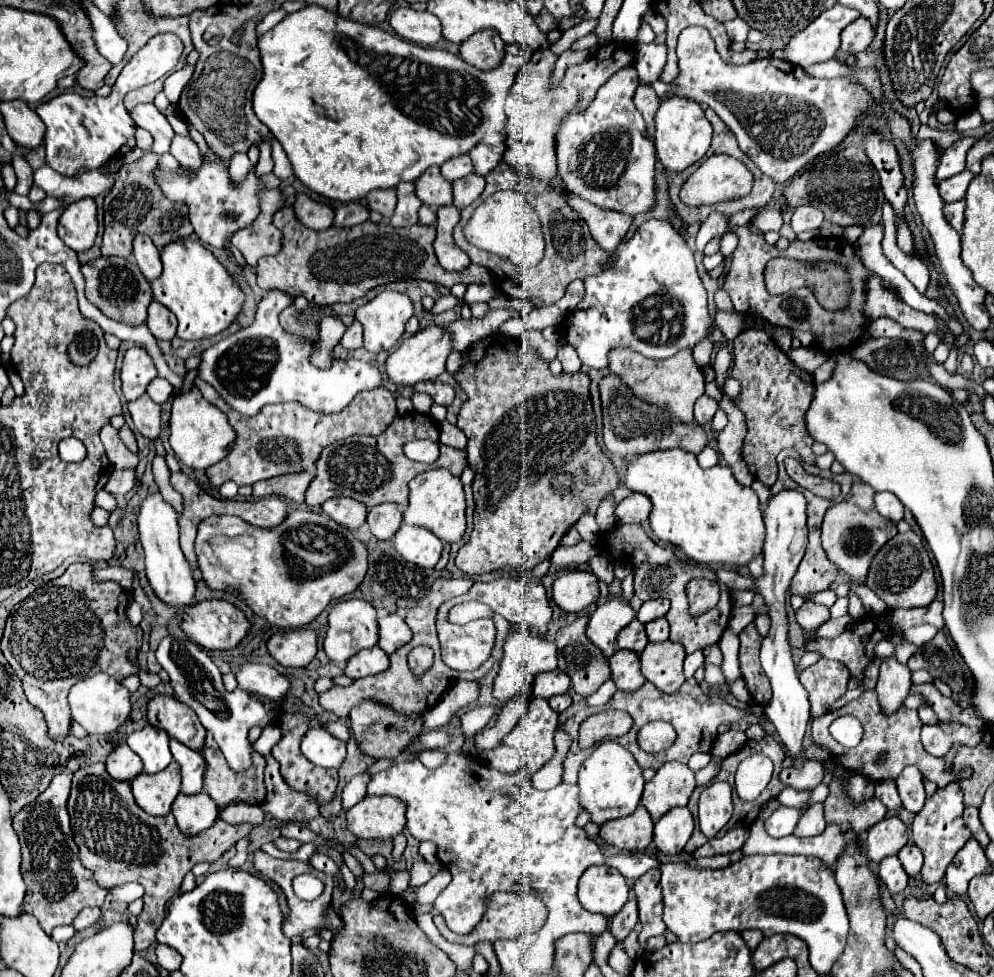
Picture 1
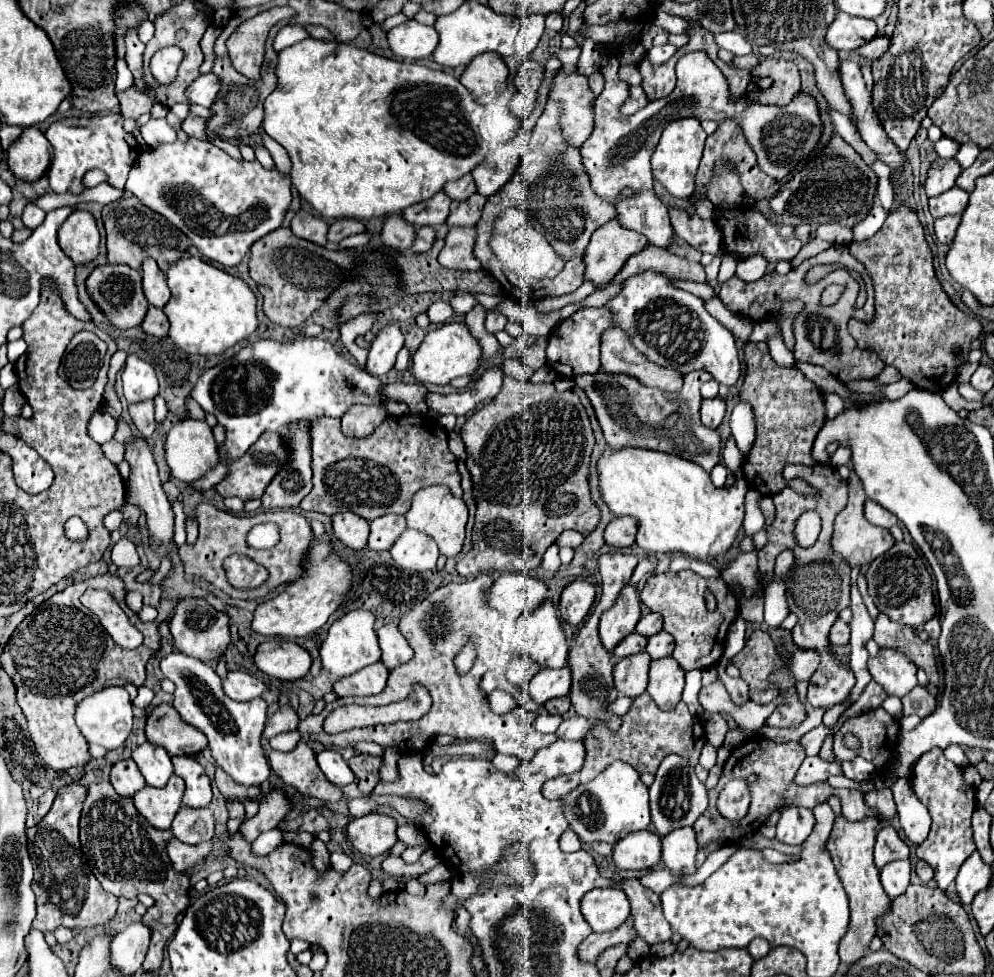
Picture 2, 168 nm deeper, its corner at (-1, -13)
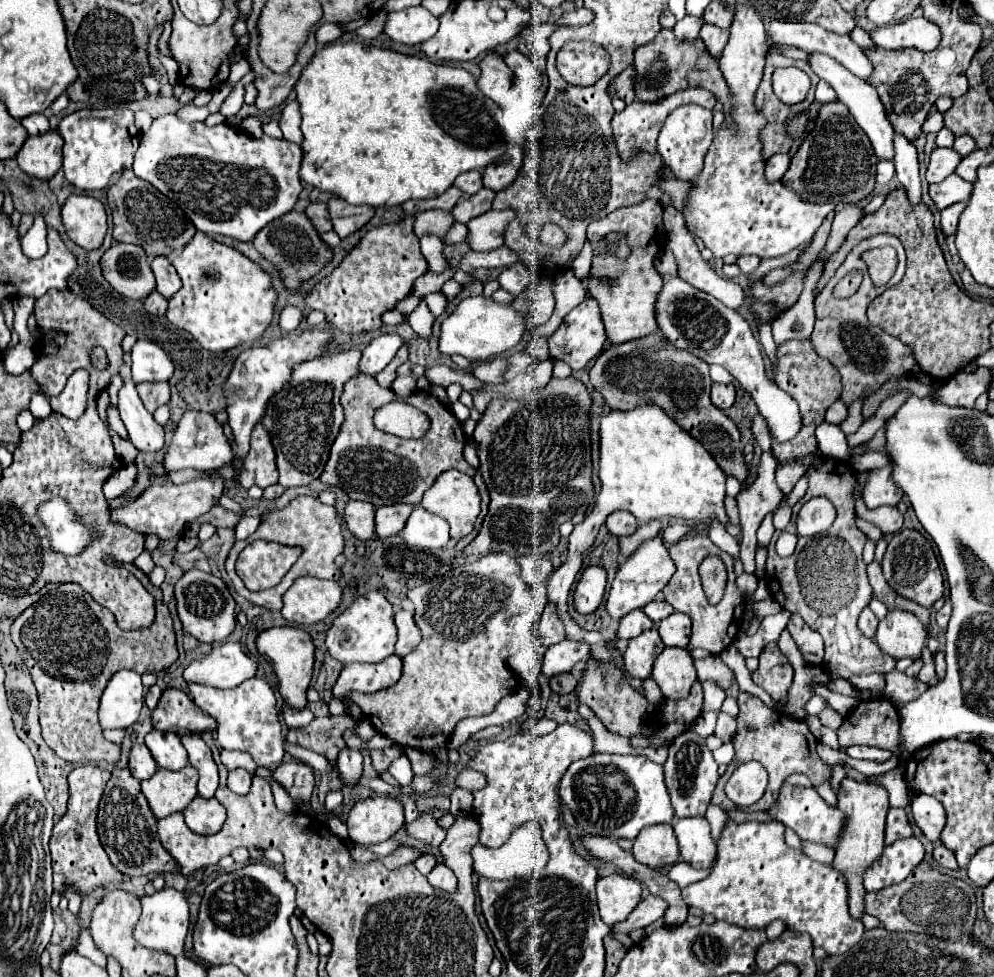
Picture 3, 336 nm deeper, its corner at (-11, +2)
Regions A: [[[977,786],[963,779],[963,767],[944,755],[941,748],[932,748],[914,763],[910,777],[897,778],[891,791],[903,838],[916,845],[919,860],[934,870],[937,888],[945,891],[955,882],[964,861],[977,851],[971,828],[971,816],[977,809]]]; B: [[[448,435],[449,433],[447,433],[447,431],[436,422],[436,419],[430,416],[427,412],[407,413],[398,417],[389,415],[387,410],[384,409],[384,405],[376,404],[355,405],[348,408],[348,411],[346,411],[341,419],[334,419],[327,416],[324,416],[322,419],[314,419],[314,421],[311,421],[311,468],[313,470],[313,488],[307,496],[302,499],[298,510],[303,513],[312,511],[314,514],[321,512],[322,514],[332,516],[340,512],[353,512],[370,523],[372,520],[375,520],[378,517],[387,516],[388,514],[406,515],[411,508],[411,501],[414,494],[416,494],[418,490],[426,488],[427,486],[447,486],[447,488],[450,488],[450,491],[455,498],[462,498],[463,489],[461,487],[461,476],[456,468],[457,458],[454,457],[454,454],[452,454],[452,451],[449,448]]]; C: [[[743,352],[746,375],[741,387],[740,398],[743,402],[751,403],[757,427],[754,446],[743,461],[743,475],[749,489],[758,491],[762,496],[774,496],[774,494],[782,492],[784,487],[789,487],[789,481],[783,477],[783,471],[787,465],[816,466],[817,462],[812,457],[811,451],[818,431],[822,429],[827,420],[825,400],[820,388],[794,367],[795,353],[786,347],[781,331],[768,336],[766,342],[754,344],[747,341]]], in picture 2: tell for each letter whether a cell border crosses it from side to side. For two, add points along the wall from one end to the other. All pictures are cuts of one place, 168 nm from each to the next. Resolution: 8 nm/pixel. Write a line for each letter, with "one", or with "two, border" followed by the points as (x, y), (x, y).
A: two, border (909, 777), (909, 784), (913, 793), (925, 807), (931, 818), (927, 836), (916, 846)
B: two, border (388, 414), (373, 431), (359, 437), (346, 435), (340, 428), (341, 419)
C: two, border (766, 342), (768, 354), (777, 363), (793, 367)

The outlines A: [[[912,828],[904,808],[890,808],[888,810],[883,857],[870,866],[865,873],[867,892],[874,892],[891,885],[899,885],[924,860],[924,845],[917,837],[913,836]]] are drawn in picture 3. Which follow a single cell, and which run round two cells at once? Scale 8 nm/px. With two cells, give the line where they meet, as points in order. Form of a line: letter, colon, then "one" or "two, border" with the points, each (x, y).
A: two, border (913, 836), (896, 840), (885, 846)

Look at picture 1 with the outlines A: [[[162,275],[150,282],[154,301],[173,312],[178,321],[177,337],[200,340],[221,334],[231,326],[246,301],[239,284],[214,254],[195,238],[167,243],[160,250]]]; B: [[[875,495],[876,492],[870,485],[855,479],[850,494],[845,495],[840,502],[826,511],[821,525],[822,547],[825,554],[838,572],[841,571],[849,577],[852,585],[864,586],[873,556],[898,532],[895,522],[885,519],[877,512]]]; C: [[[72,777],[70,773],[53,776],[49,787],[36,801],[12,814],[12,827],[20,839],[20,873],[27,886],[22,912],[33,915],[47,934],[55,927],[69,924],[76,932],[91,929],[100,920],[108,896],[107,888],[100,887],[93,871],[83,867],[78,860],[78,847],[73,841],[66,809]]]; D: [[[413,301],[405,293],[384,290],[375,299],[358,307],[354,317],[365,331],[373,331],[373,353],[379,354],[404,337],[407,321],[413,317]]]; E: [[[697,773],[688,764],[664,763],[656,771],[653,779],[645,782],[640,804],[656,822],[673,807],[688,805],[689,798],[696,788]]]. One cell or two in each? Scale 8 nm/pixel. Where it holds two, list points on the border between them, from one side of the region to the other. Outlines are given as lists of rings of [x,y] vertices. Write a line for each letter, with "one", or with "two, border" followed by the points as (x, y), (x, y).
A: one
B: one
C: two, border (101, 909), (95, 905), (86, 906), (72, 920), (72, 924)
D: one
E: one

